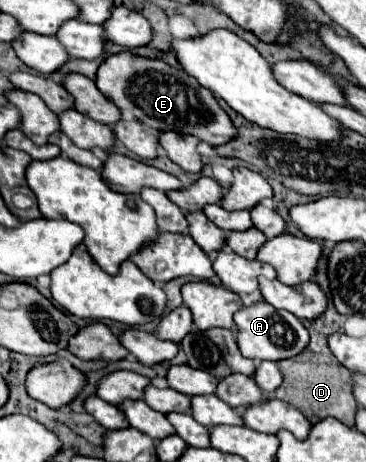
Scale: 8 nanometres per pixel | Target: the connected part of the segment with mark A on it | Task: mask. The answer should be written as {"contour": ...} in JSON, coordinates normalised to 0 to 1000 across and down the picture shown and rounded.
{"contour":[[[724,649],[697,654],[686,662],[664,662],[653,675],[642,675],[642,706],[642,736],[658,753],[658,766],[691,779],[757,784],[773,775],[795,775],[811,771],[811,762],[822,762],[844,740],[844,719],[811,684],[801,684],[784,671],[757,671],[735,662],[735,654]]]}

